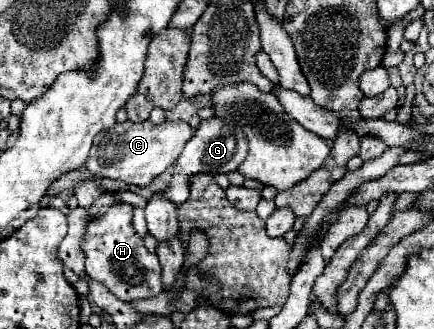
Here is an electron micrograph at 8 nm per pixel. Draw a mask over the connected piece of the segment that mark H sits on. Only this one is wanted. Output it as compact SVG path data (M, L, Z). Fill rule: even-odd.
M118 203L104 217L92 219L88 223L82 249L86 253L86 273L90 275L90 279L100 281L118 299L148 299L164 291L158 255L150 253L144 247L142 237L134 230L133 209L130 204Z

